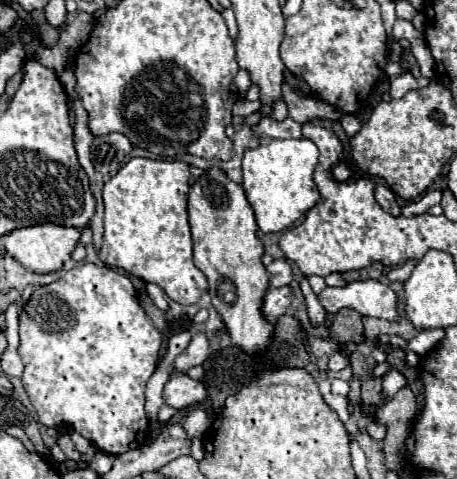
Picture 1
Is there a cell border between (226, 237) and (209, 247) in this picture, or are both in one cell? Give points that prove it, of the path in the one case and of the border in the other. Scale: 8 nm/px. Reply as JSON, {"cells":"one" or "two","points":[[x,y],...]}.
{"cells":"one","points":[[215,237]]}

